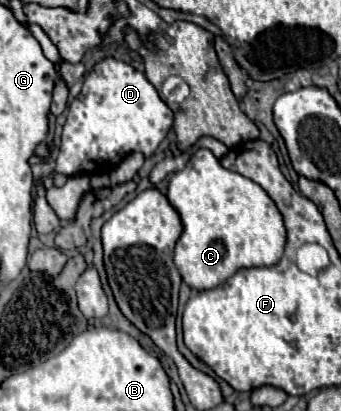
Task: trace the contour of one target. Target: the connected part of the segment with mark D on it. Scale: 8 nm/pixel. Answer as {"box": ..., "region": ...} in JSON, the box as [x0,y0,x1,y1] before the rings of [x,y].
{"box":[44,58,173,189],"region":[[[105,58],[87,76],[81,96],[77,100],[73,100],[73,104],[69,108],[69,116],[67,116],[67,124],[63,128],[61,148],[59,148],[59,156],[57,156],[57,166],[55,166],[55,172],[52,172],[48,180],[44,182],[44,186],[46,189],[53,186],[53,182],[51,182],[53,173],[65,174],[65,176],[107,174],[131,152],[141,152],[143,156],[149,158],[149,156],[153,156],[153,152],[157,150],[161,140],[167,136],[171,126],[173,126],[173,112],[159,98],[157,90],[145,78],[145,74],[139,70],[133,70],[125,62],[119,62],[115,58]]]}

